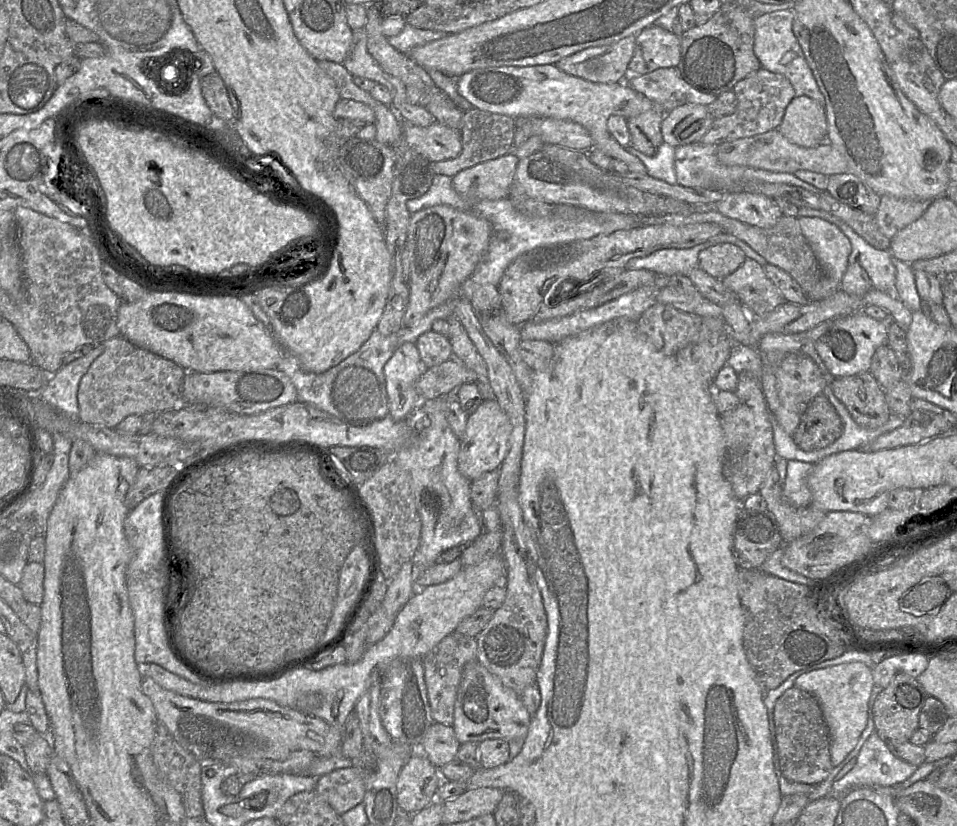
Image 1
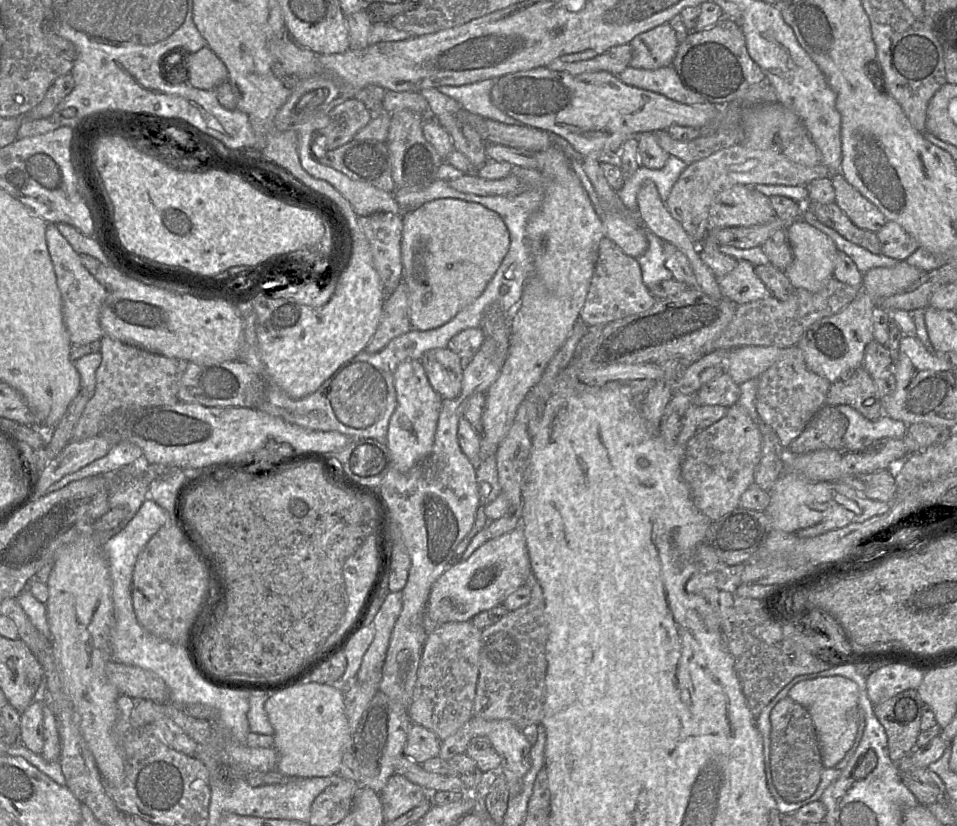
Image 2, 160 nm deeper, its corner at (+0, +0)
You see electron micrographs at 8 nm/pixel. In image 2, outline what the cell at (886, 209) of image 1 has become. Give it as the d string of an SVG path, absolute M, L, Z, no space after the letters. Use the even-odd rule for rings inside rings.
M886 221L876 236L882 254L898 261L906 260L919 247L916 240L893 221Z

